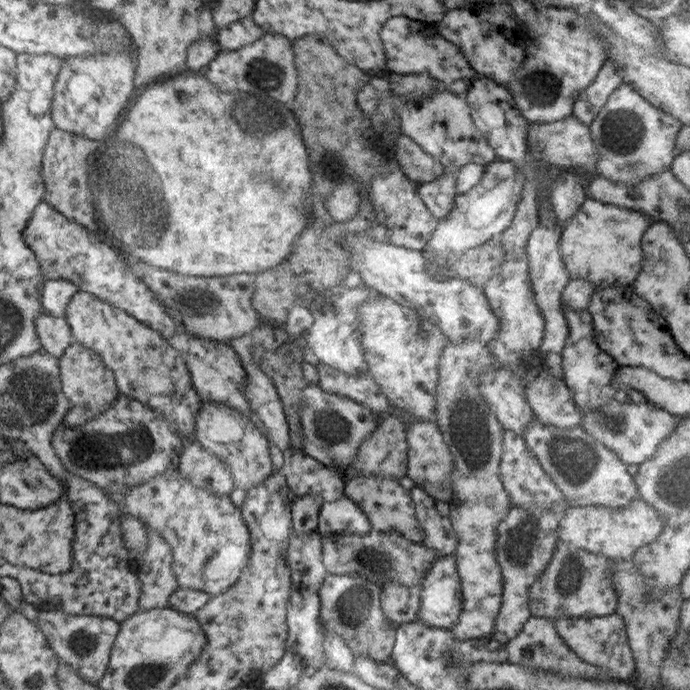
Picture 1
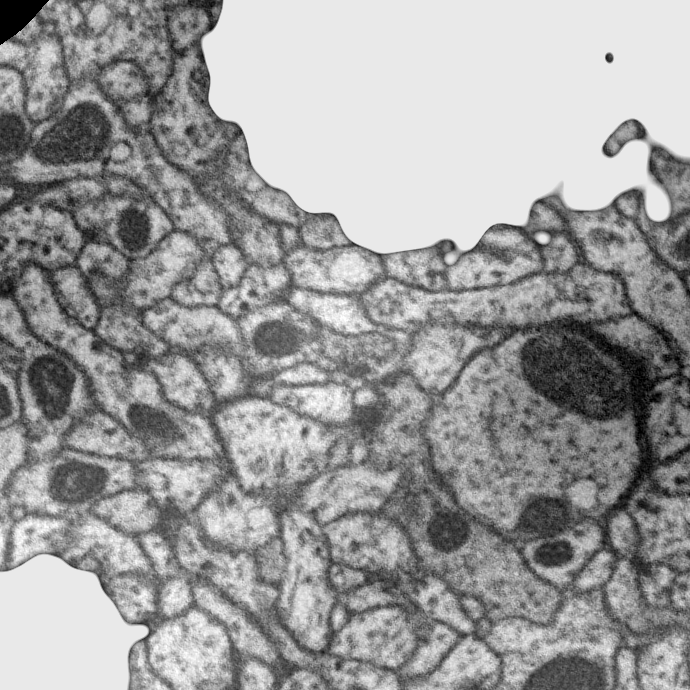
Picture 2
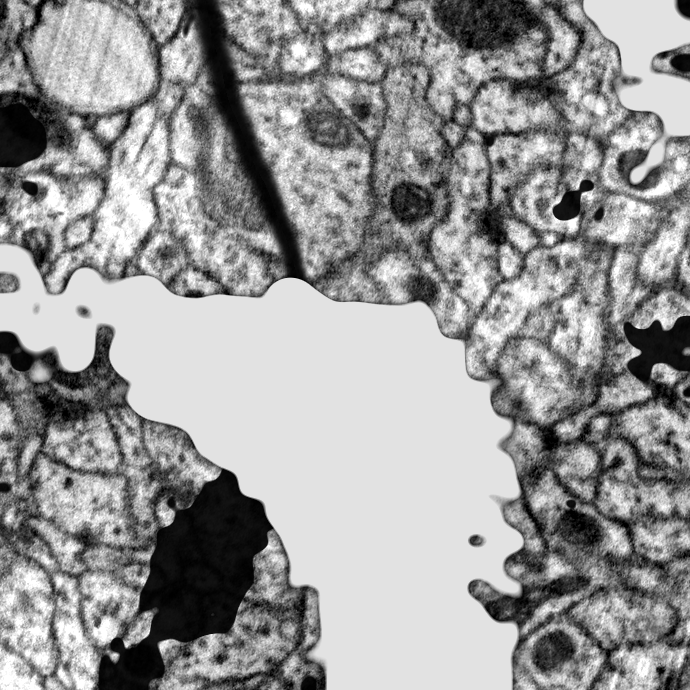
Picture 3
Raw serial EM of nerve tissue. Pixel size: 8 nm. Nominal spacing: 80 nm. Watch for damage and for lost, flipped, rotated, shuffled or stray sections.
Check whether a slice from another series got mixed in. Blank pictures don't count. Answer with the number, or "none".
none

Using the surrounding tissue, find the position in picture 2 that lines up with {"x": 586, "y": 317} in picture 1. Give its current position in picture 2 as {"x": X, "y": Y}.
{"x": 158, "y": 590}

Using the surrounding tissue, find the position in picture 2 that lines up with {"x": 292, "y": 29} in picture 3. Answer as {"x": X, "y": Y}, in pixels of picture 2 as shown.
{"x": 651, "y": 547}

